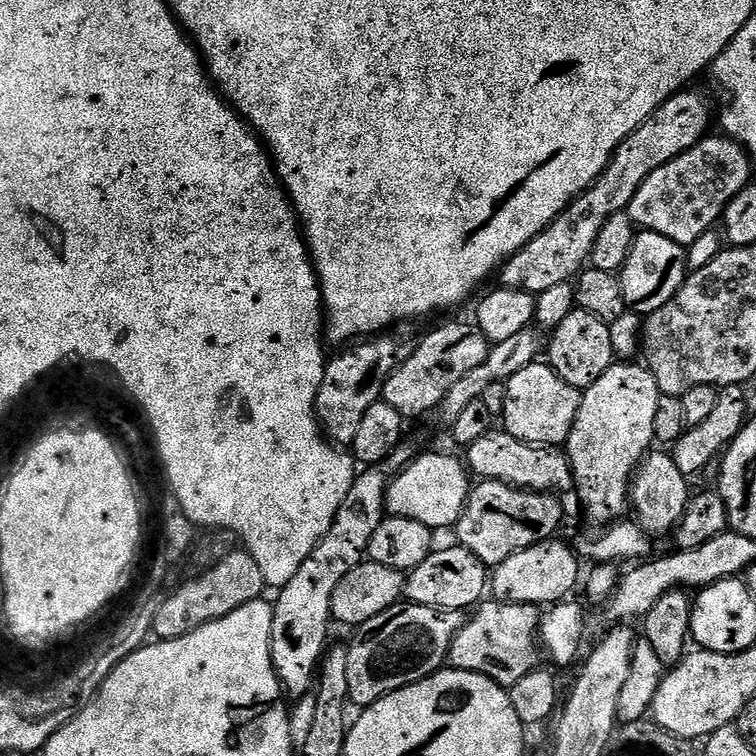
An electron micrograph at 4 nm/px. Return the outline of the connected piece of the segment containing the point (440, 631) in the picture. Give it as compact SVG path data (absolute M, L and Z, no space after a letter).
M405 603L399 610L383 612L370 618L370 622L359 625L352 644L347 645L346 686L349 701L353 705L367 706L394 690L422 682L427 676L441 671L464 621L465 617L459 612L441 612Z

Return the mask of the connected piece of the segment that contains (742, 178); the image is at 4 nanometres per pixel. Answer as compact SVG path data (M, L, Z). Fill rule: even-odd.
M709 135L686 154L658 166L634 194L627 214L637 229L657 232L685 246L696 244L712 227L721 223L728 203L753 183L754 161L742 145L731 138Z

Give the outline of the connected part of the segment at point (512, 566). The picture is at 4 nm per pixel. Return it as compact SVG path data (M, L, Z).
M560 538L543 540L540 544L530 546L510 558L506 562L495 565L490 572L490 592L492 592L497 601L501 604L535 604L537 606L555 606L561 602L567 601L568 596L576 588L576 583L581 583L582 572L580 576L580 566L577 555L571 552L566 545L560 541Z

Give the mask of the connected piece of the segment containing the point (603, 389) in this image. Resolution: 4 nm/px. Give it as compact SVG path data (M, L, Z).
M614 362L598 382L583 389L578 418L568 435L566 455L572 468L574 492L580 495L580 504L584 512L596 526L607 526L619 521L620 516L630 508L630 481L636 475L641 460L653 451L655 436L655 414L662 397L654 374L640 362Z

